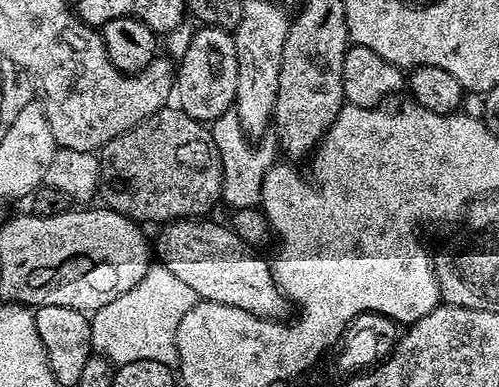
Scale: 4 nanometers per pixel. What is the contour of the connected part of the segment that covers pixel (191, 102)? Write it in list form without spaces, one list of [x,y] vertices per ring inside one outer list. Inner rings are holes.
[[[200,27],[190,39],[186,55],[178,60],[174,69],[174,97],[178,107],[195,121],[216,123],[224,112],[236,103],[238,91],[238,51],[235,36],[226,29]]]

